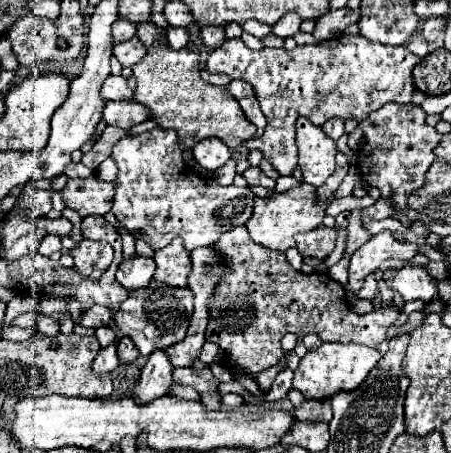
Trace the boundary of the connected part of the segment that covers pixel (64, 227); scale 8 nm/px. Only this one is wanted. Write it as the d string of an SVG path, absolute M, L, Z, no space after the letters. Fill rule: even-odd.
M39 218L37 226L41 226L41 230L47 230L49 234L55 234L59 238L65 238L65 236L71 236L71 230L73 230L73 224L65 218L57 218L57 220L49 220L49 218Z

